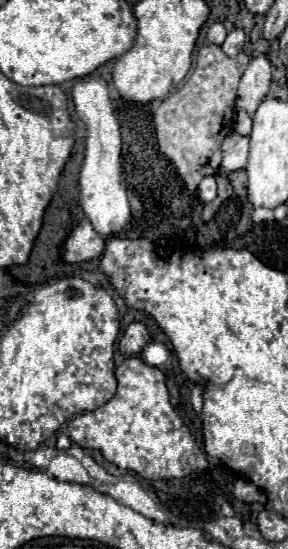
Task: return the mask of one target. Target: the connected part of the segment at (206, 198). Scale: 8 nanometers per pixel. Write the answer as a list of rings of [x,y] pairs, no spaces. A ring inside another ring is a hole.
[[[214,176],[204,178],[204,180],[200,182],[200,188],[198,188],[198,200],[204,202],[204,204],[210,204],[216,196],[218,196],[218,186],[216,186]]]

